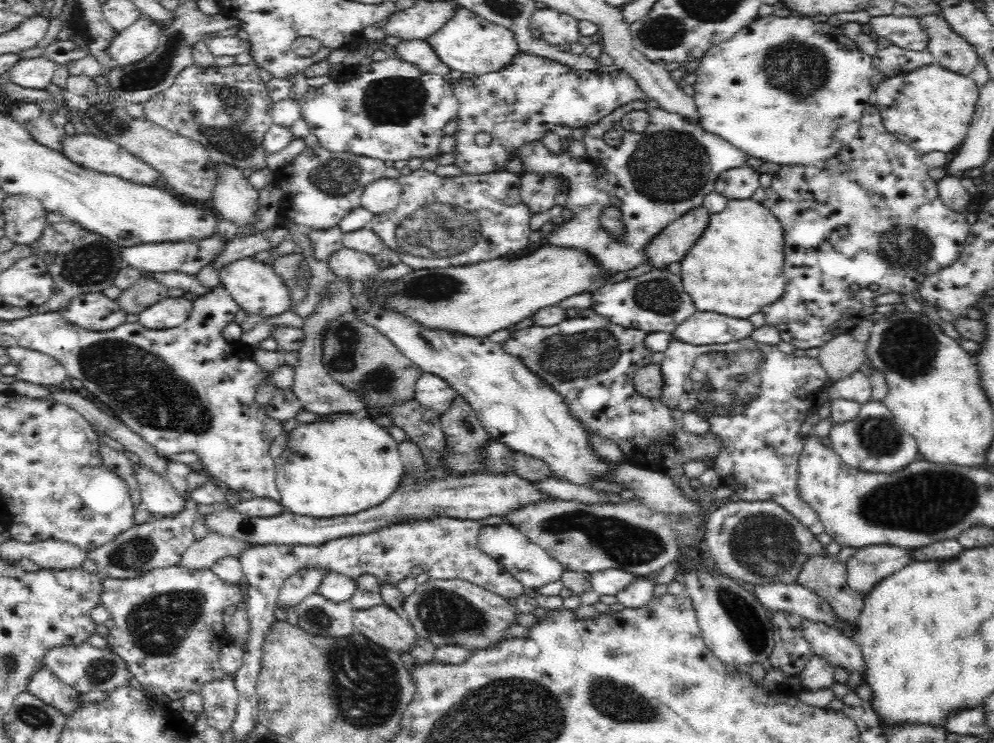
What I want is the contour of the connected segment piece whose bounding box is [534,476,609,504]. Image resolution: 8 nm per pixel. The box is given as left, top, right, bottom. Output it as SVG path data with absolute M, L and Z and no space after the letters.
M550 476L542 482L534 482L534 485L540 491L550 495L551 498L559 498L560 500L575 500L582 504L598 504L598 502L609 502L604 491L596 491L590 489L586 485L576 485L558 478Z

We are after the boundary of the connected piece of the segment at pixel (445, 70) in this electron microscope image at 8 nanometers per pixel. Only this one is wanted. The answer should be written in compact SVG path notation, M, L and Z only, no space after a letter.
M425 40L401 41L396 47L395 52L388 56L394 56L417 66L422 72L432 72L448 78L451 68L446 66L439 58L434 49Z

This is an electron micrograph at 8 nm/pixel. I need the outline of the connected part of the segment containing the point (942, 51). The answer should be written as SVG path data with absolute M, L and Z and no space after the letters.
M920 15L919 25L929 36L926 49L934 57L934 64L968 77L978 64L976 51L970 43L956 34L944 17Z

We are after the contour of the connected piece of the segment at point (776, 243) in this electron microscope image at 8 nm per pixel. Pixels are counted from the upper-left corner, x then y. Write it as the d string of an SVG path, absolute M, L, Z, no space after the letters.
M728 200L726 208L718 213L710 213L710 222L699 240L680 261L681 279L685 292L694 300L697 311L717 313L748 319L760 312L760 308L773 305L780 300L786 288L786 277L782 272L784 264L784 232L772 211L762 203L748 200Z

